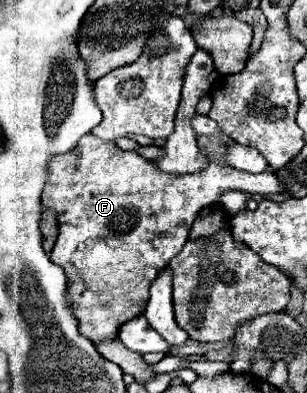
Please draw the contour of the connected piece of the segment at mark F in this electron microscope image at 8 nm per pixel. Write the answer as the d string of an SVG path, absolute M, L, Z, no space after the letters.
M91 132L85 134L73 152L53 156L49 160L49 178L43 188L41 204L57 214L59 238L51 252L51 262L59 264L69 278L69 300L73 314L79 320L79 330L93 344L115 338L119 328L145 312L149 300L149 286L167 268L169 260L177 256L189 238L189 230L199 210L207 204L215 204L227 190L241 190L249 194L277 194L285 186L273 170L261 174L249 174L235 168L221 168L211 162L203 172L173 176L155 168L137 152L125 152L115 142L101 140Z

